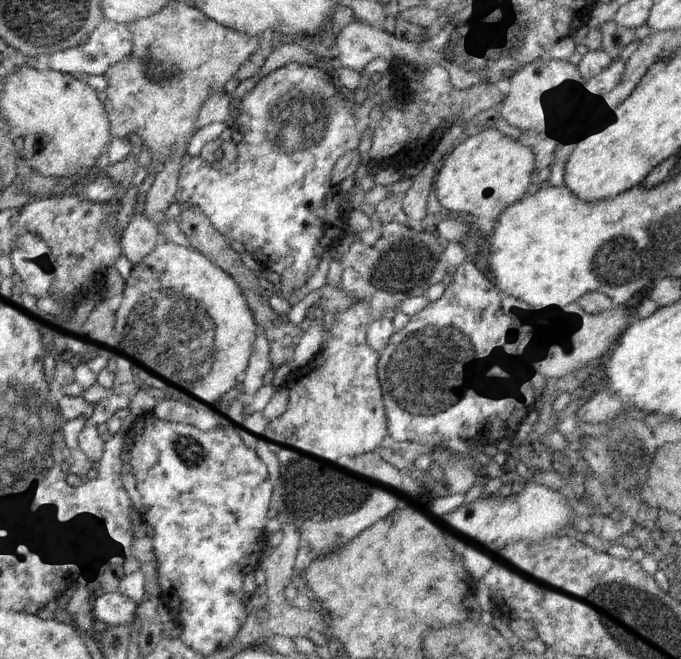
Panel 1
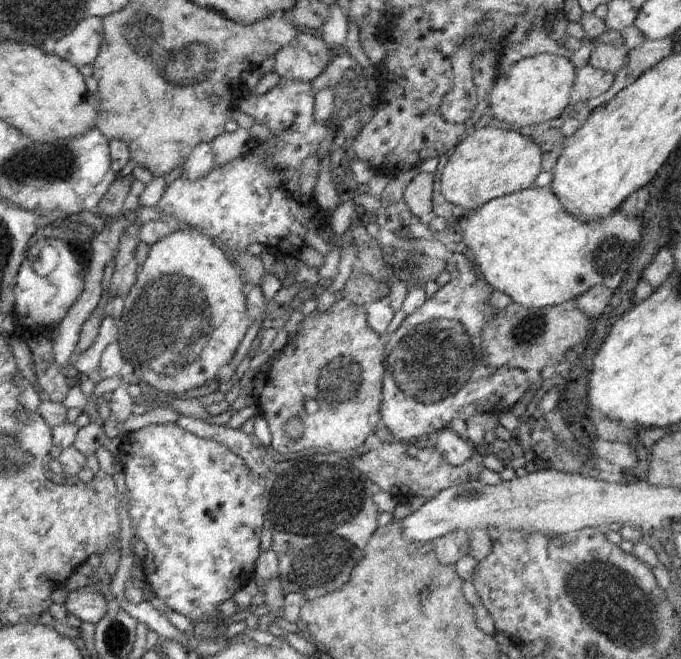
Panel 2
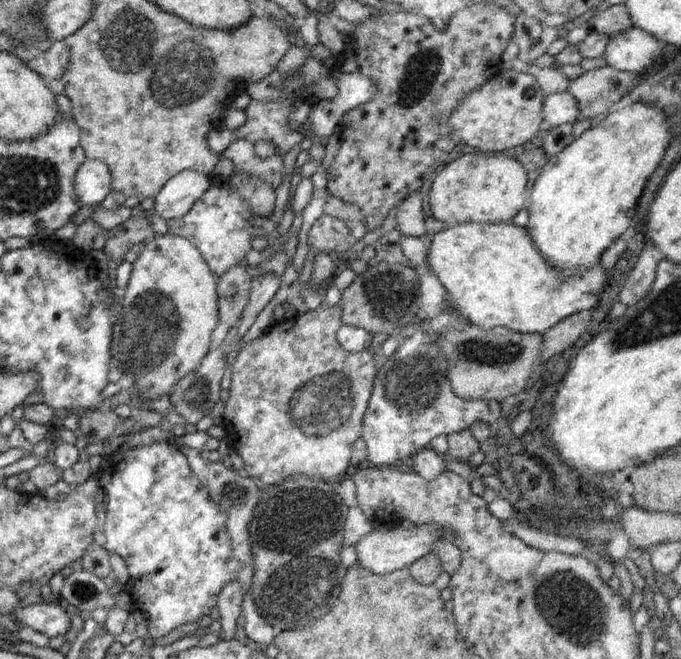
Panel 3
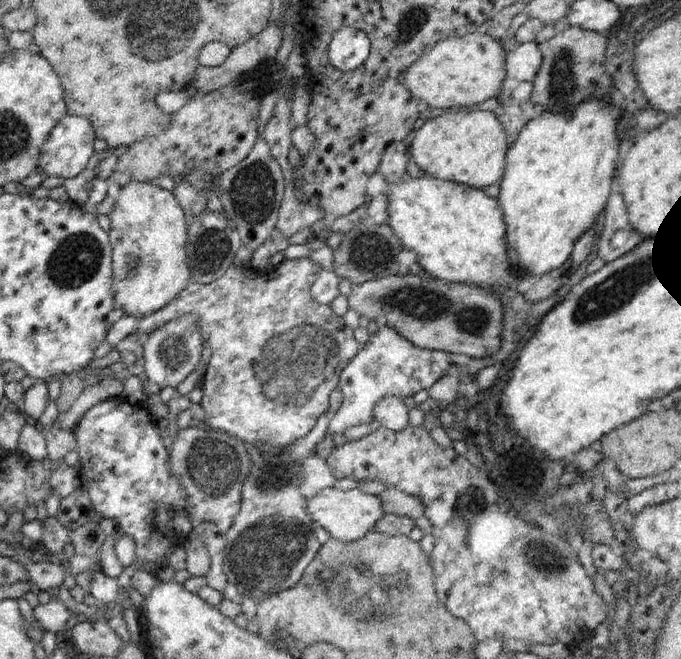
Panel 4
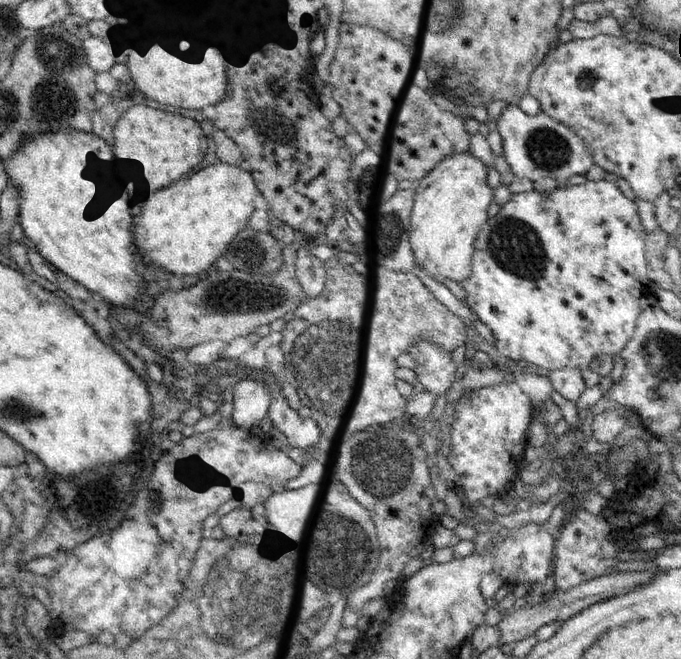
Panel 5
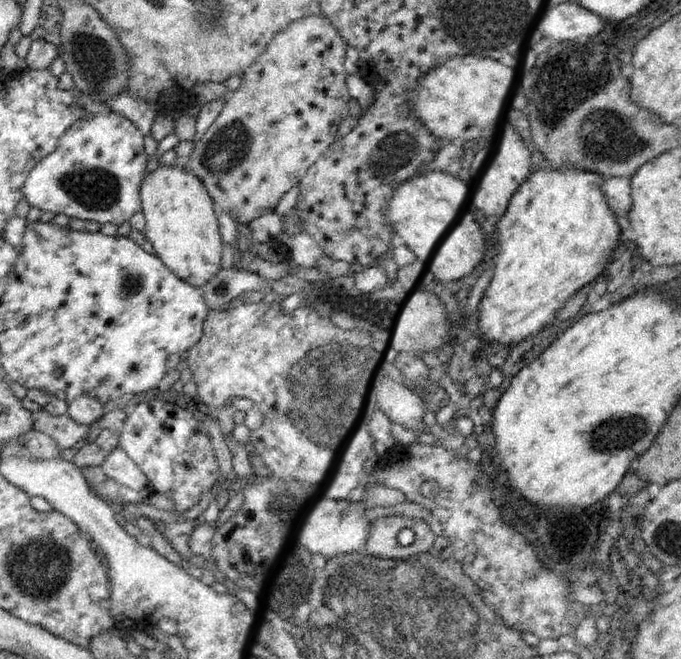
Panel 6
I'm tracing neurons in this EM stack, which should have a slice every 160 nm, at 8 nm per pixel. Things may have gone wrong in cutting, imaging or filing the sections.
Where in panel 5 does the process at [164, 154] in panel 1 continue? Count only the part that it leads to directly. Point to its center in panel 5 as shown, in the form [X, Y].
[478, 7]

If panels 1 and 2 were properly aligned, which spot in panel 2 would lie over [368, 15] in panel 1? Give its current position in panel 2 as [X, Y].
[369, 13]

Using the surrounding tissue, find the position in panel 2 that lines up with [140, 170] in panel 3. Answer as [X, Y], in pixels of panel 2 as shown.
[154, 150]

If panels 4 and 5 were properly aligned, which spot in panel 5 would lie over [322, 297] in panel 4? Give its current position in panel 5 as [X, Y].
[307, 298]

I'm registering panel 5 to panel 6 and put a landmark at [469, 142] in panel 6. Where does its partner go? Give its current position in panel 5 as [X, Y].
[202, 116]

